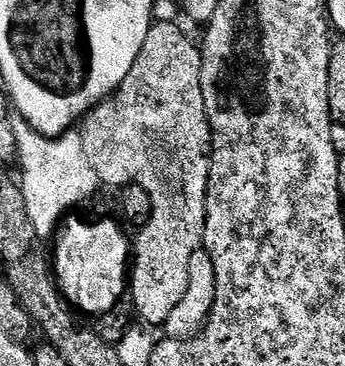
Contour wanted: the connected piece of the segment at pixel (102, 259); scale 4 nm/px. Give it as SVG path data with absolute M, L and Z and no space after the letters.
M71 218L66 224L64 221L58 238L57 250L55 248L53 252L54 272L57 274L57 283L64 296L84 315L111 311L120 302L124 292L126 295L129 286L130 241L128 244L122 230L111 220L89 222L79 218Z

